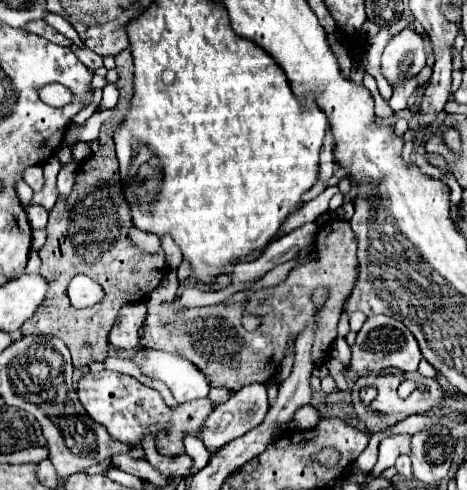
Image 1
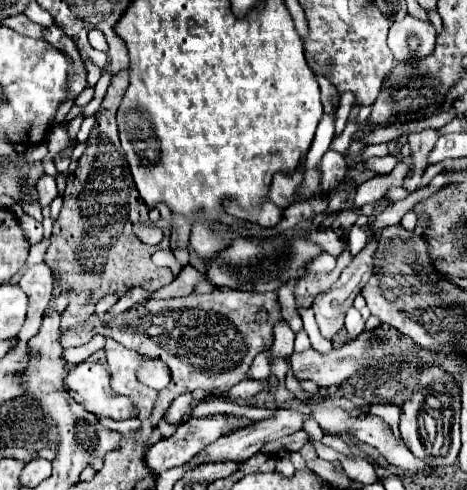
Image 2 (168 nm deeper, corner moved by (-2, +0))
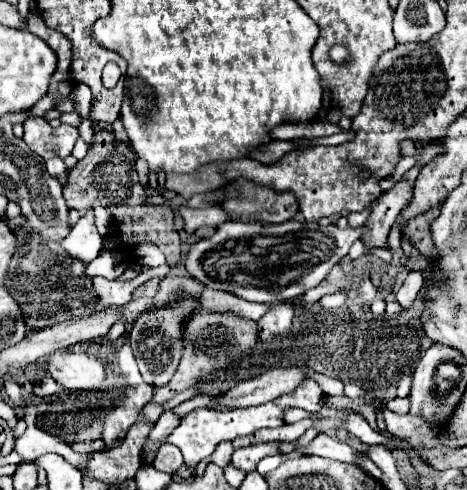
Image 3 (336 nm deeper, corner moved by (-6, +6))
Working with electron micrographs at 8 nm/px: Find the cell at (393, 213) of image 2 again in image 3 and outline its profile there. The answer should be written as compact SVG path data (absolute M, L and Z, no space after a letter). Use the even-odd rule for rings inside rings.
M294 218L266 226L228 220L218 226L214 236L190 246L186 268L192 278L208 288L232 292L248 302L276 304L282 300L296 300L326 278L330 268L348 254L352 242L356 242L364 230L364 226L340 230L338 226L298 222Z

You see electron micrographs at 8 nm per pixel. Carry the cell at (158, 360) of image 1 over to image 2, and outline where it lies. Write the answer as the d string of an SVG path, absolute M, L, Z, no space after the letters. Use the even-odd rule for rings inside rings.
M186 392L186 394L182 394L180 398L176 398L174 402L172 402L172 406L168 408L168 412L166 412L166 424L172 424L172 422L178 422L184 414L186 414L186 410L190 408L190 404L192 404L192 394L190 392Z

